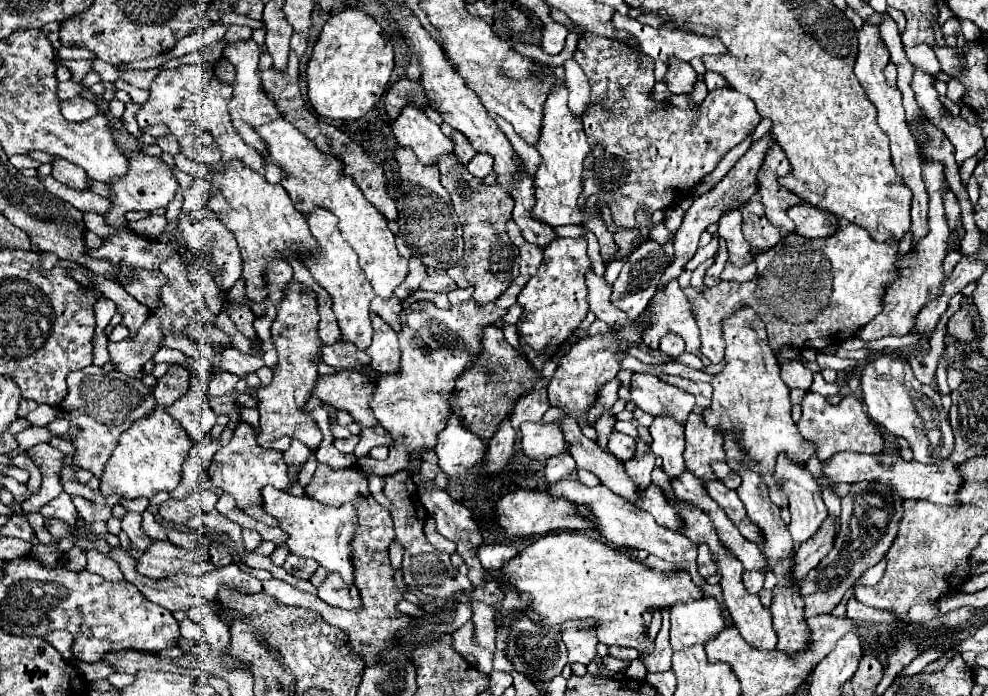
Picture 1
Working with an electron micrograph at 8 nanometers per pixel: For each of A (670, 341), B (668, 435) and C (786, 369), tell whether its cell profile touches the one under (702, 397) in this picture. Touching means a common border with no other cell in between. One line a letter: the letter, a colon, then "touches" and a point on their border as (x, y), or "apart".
A: apart
B: apart
C: apart

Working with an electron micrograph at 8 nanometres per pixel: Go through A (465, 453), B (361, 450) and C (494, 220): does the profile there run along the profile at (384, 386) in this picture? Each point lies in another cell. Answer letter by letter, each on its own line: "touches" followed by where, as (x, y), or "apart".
A: touches (441, 431)
B: touches (387, 433)
C: touches (488, 303)

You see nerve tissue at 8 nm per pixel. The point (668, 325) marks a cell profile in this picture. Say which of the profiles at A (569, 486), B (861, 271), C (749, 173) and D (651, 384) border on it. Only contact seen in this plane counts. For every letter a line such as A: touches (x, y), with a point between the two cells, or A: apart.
A: apart
B: touches (697, 325)
C: touches (666, 285)
D: apart

